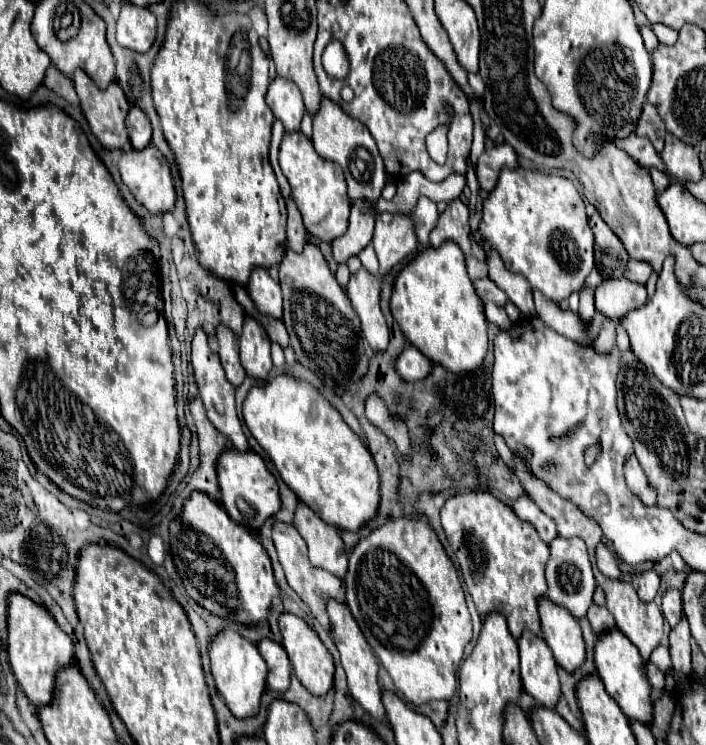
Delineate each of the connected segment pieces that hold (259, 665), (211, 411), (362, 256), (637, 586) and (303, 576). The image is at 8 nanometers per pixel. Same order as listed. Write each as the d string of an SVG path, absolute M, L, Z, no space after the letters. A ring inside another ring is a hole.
M223 631L211 641L209 657L211 657L211 675L215 679L217 691L223 695L231 713L239 719L255 717L259 713L261 695L267 685L267 665L259 649L239 633Z
M197 329L195 337L193 337L193 353L191 353L191 357L193 357L195 379L197 379L201 399L203 399L203 405L207 409L209 419L213 421L213 425L217 425L217 429L221 429L221 433L225 433L225 437L233 443L233 447L237 451L247 451L249 443L247 443L247 437L243 433L243 427L241 427L241 421L239 421L237 409L235 409L235 387L229 385L229 381L225 381L225 373L221 373L221 361L211 351L209 337L205 335L203 329Z
M371 243L357 257L360 259L363 268L373 275L378 275L379 263Z
M637 571L633 573L631 585L641 601L653 601L659 589L659 575L655 571Z
M275 523L273 525L273 541L275 541L275 547L277 547L277 553L279 553L279 561L283 565L283 571L285 571L285 577L287 577L287 583L289 587L305 601L305 605L313 611L313 615L317 617L317 621L329 629L329 617L327 617L327 611L325 611L325 603L327 599L335 599L339 603L345 603L345 585L339 577L331 575L329 571L325 569L315 569L311 563L309 563L309 557L307 557L307 549L305 549L305 541L303 537L297 533L297 529L293 529L293 525L287 525L287 523Z

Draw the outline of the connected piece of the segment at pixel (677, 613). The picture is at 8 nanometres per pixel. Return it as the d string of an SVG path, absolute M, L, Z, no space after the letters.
M669 589L665 595L663 595L663 605L661 605L661 611L663 611L663 617L665 621L675 627L681 619L681 613L683 613L683 605L681 605L681 593L677 589Z

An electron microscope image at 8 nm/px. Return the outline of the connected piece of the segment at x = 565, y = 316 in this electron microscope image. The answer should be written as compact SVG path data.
M537 309L537 315L549 323L557 333L561 333L563 337L571 339L571 341L579 341L579 343L591 343L593 337L601 331L605 317L597 315L595 321L591 323L589 331L583 329L577 313L571 311L561 311L561 309Z

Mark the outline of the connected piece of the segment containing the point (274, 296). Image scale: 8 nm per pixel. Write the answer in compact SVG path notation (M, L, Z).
M253 269L249 285L247 285L247 293L253 301L253 305L265 313L271 315L275 319L283 317L283 299L281 299L281 287L279 283L275 283L267 269Z

